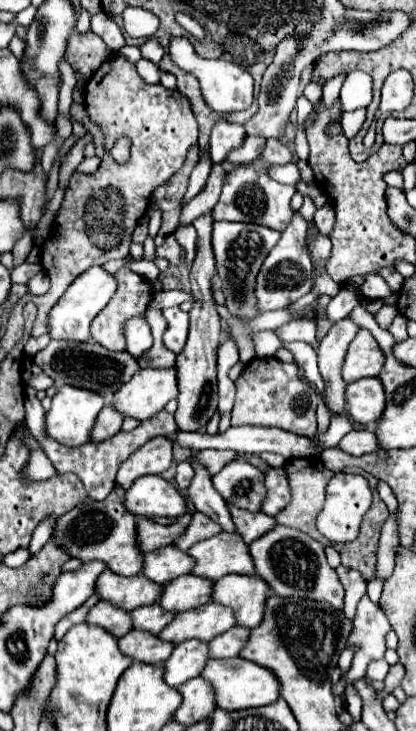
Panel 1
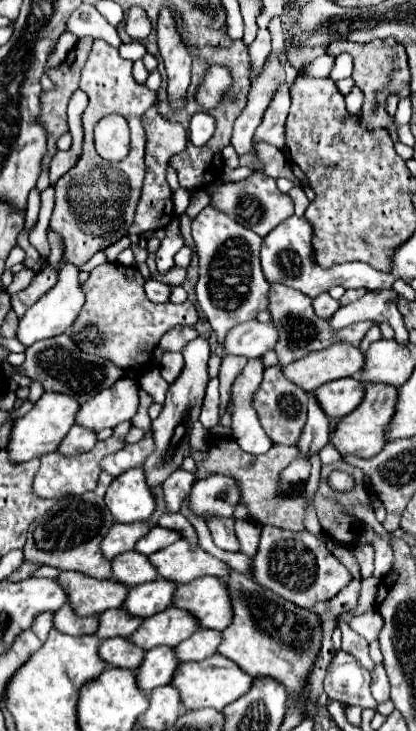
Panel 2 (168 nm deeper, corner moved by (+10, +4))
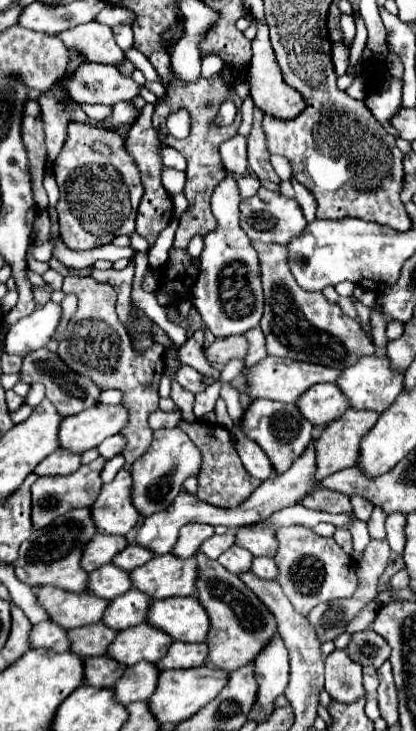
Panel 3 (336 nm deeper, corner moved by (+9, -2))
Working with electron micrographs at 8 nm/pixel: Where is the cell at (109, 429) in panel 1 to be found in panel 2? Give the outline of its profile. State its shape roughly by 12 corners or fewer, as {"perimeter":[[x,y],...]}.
{"perimeter":[[74,425],[58,447],[62,455],[80,455],[96,445],[94,429]]}

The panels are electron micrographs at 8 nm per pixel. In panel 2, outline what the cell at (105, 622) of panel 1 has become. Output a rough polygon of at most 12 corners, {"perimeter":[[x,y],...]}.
{"perimeter":[[66,603],[56,611],[54,627],[68,635],[90,635],[96,615],[80,617]]}

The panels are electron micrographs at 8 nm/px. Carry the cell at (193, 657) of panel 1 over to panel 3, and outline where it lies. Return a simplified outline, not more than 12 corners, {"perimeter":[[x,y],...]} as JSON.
{"perimeter":[[135,663],[117,679],[115,701],[145,701],[157,685],[151,663]]}

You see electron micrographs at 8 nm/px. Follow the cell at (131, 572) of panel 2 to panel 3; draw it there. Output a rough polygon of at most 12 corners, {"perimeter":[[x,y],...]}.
{"perimeter":[[111,563],[89,573],[87,593],[111,601],[131,589]]}

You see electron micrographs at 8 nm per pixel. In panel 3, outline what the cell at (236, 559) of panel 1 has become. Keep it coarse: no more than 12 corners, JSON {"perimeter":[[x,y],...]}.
{"perimeter":[[159,555],[129,573],[151,597],[195,595],[197,561]]}

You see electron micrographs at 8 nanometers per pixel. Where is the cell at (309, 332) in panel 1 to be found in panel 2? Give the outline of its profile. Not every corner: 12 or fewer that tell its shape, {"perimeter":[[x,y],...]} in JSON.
{"perimeter":[[246,321],[228,333],[230,355],[262,357],[278,343],[272,321]]}

